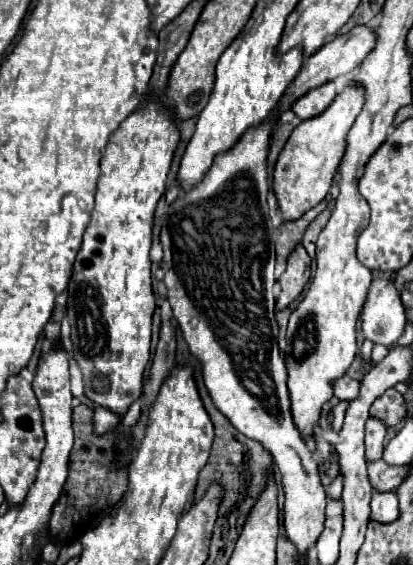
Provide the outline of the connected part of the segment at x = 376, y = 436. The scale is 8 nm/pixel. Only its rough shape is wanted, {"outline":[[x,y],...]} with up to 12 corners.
{"outline":[[371,416],[365,428],[365,458],[383,454],[385,422]]}

